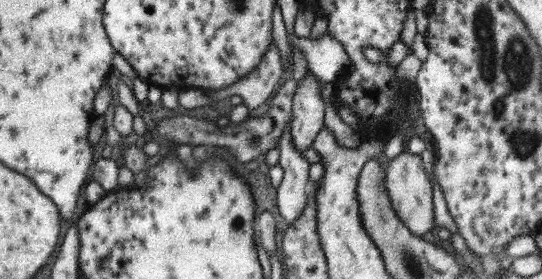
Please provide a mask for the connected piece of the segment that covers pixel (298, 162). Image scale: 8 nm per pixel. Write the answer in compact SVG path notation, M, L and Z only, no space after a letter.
M289 123L280 134L277 150L278 164L284 175L276 188L277 212L287 225L294 223L307 206L307 184L309 162L298 153L293 146Z

